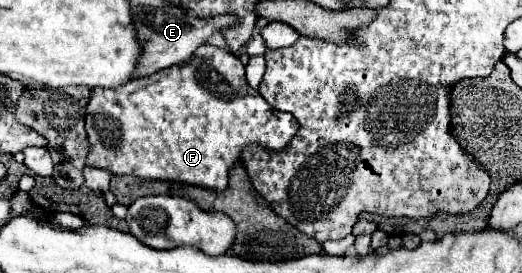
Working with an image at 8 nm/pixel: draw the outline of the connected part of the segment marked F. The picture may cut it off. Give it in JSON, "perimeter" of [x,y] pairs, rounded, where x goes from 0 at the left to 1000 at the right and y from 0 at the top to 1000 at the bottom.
{"perimeter":[[[387,161],[360,227],[352,234],[337,234],[326,242],[322,256],[307,256],[299,271],[241,300],[230,322],[180,322],[172,374],[165,388],[165,484],[169,484],[169,520],[172,520],[172,557],[165,579],[165,608],[184,608],[184,615],[199,615],[211,637],[226,637],[226,645],[261,645],[261,652],[280,652],[280,659],[318,659],[318,667],[352,667],[352,674],[372,674],[383,689],[398,689],[398,696],[414,696],[425,703],[437,689],[437,637],[441,623],[460,593],[460,564],[467,557],[471,535],[498,535],[506,549],[521,549],[521,557],[536,557],[552,535],[552,520],[567,498],[571,476],[571,447],[567,432],[559,432],[559,418],[552,410],[533,410],[521,388],[513,388],[513,374],[506,374],[506,359],[494,344],[494,330],[479,322],[471,271],[467,271],[467,242],[464,227],[437,183],[429,176],[414,176],[406,161]]]}

